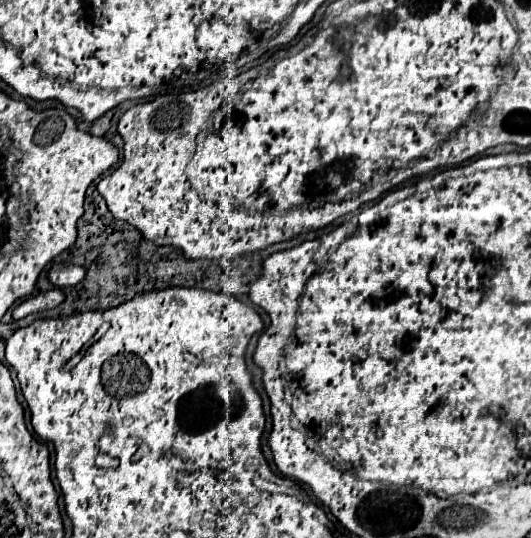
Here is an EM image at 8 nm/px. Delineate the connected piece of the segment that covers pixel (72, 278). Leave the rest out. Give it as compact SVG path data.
M54 264L52 270L48 272L48 278L58 288L76 286L86 278L86 270L82 266L76 266L76 264Z

